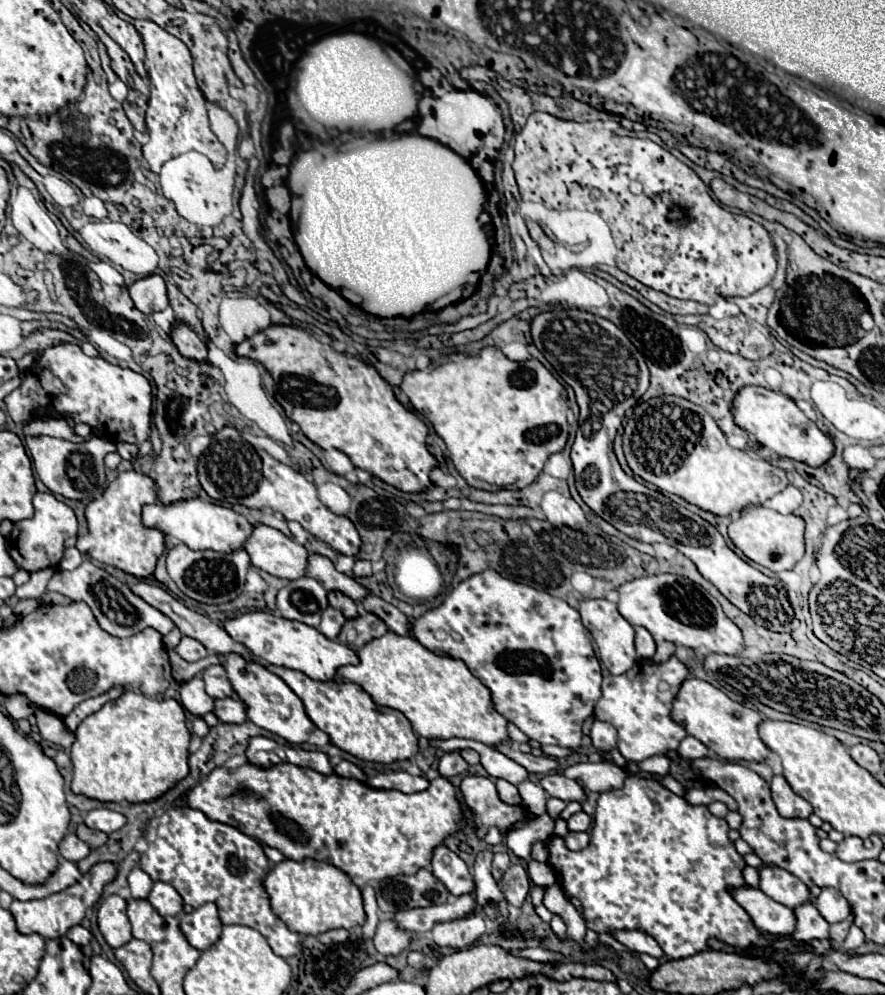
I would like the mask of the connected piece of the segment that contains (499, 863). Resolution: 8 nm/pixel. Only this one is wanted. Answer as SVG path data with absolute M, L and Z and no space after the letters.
M496 853L494 861L492 861L492 875L496 881L500 881L500 877L504 875L504 871L510 867L510 857L508 853Z

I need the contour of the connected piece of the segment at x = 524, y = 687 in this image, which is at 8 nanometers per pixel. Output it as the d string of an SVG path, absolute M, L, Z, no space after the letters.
M488 569L464 579L440 607L416 619L412 623L412 635L428 651L464 661L470 673L492 691L496 709L530 739L542 745L558 745L572 751L580 749L582 723L592 715L592 709L600 699L602 673L590 635L580 621L580 613L566 601L504 579L496 571Z

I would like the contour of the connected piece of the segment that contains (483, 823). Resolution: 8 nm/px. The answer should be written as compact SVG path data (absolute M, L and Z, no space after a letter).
M470 775L460 781L462 803L470 809L476 835L486 837L490 827L498 827L502 833L510 831L518 821L526 817L522 805L502 803L494 783L488 777Z

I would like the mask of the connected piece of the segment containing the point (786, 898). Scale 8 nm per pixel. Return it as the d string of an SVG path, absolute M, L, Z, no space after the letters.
M764 867L760 869L760 889L772 897L774 901L780 901L782 905L788 905L790 909L796 909L810 901L810 889L792 873L778 869L778 867Z

